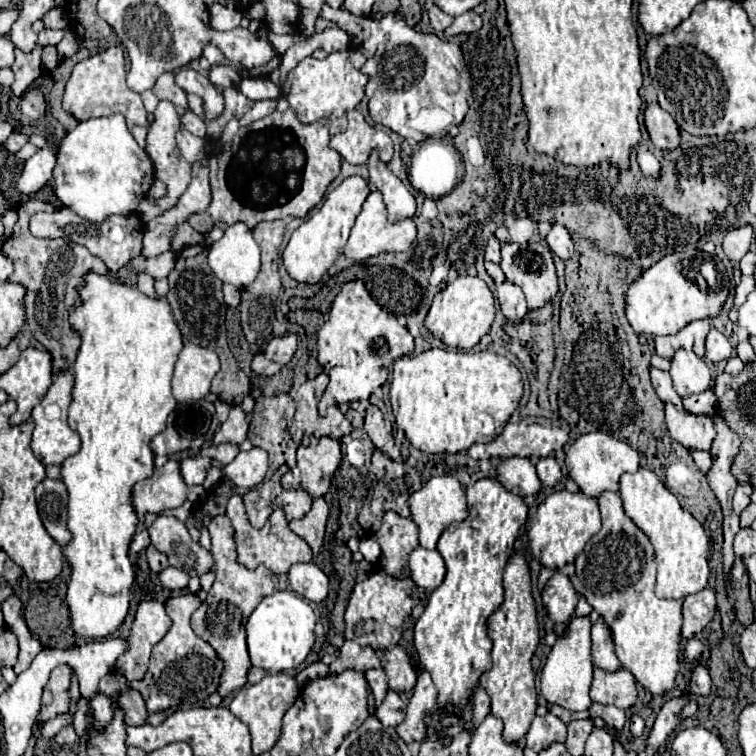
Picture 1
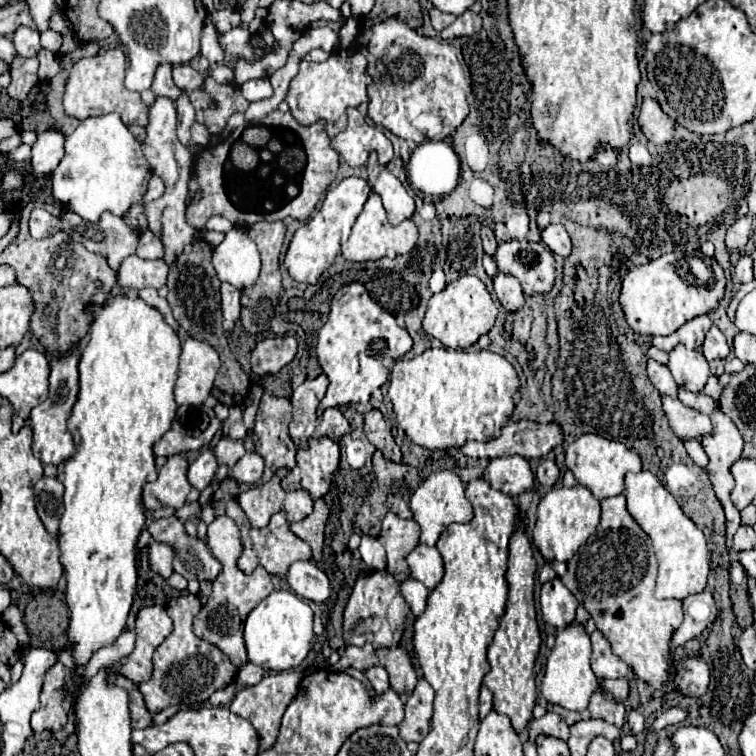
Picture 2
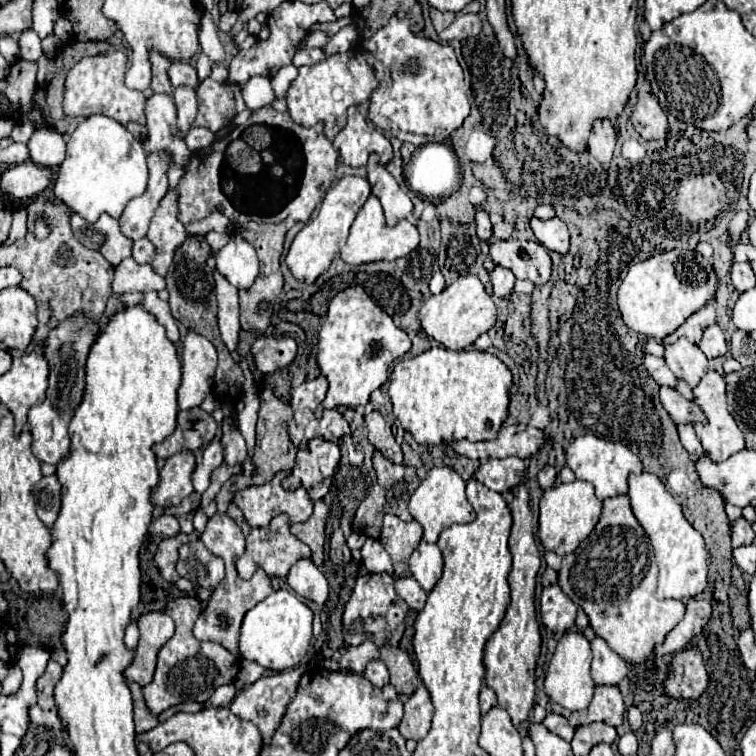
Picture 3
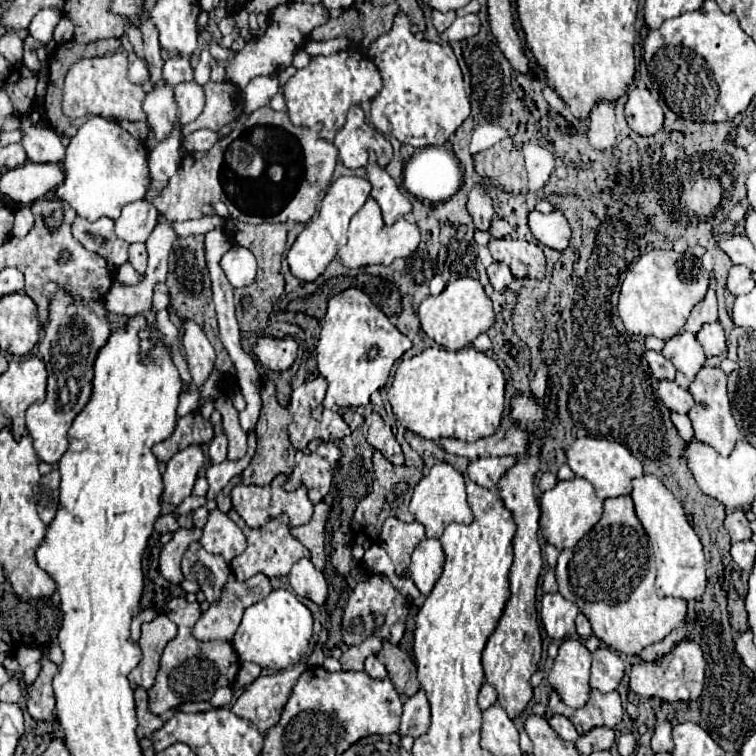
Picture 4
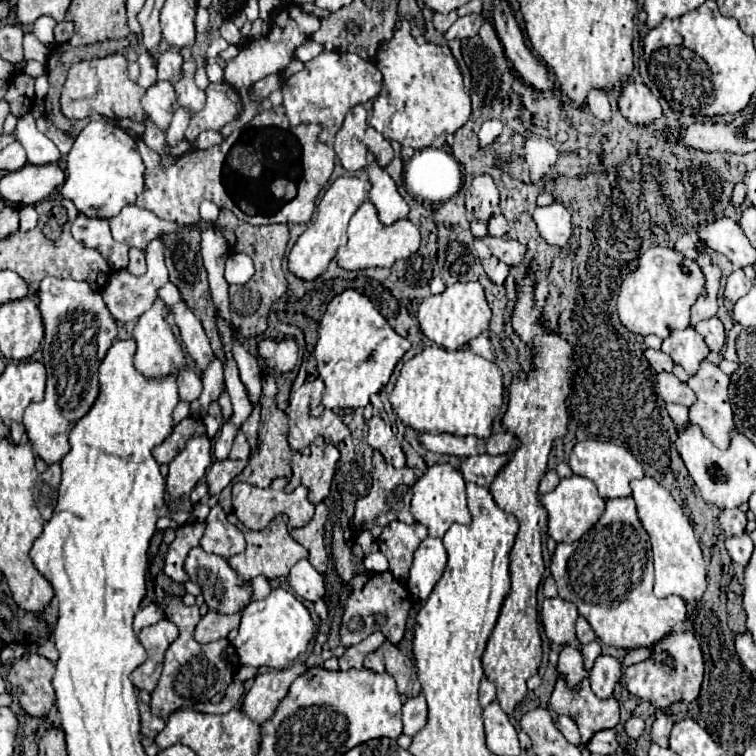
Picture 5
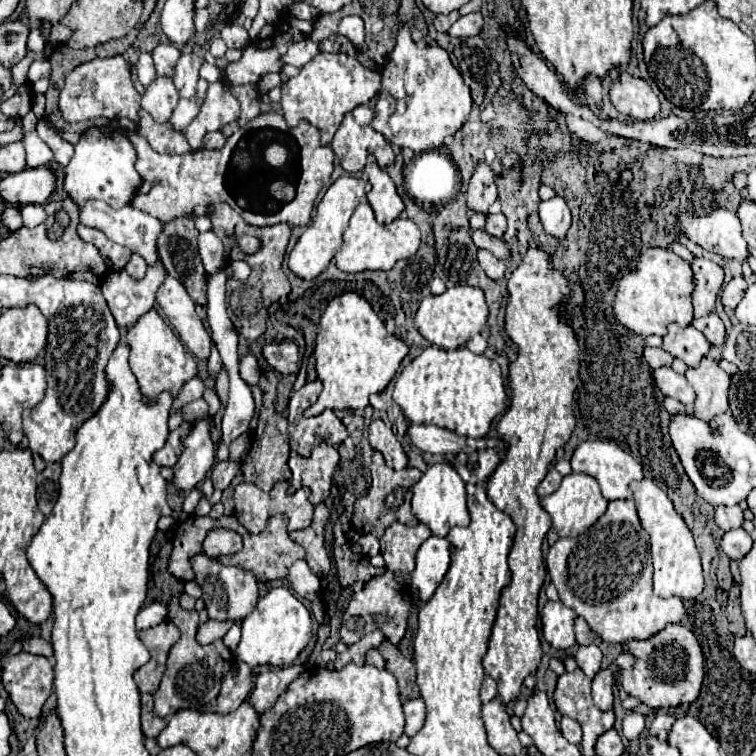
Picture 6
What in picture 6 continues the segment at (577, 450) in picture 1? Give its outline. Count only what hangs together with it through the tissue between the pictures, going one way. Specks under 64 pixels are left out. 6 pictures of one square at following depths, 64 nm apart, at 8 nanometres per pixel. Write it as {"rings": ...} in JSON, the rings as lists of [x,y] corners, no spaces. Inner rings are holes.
{"rings":[[[586,440],[582,442],[572,456],[572,470],[574,472],[584,472],[590,474],[598,480],[602,496],[606,500],[624,500],[624,498],[632,498],[630,492],[630,482],[632,480],[640,480],[642,478],[642,466],[620,446],[616,446],[610,440]]]}

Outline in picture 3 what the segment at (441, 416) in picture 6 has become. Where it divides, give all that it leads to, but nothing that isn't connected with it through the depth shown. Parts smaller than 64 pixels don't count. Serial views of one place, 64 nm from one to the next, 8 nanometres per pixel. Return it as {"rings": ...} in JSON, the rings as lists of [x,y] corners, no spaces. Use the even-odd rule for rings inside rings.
{"rings":[[[427,339],[427,348],[414,350],[412,345],[409,351],[416,354],[414,358],[398,362],[392,370],[388,394],[394,416],[420,444],[492,440],[508,414],[512,372],[494,354],[480,350],[452,352],[441,344],[432,346],[433,339]]]}

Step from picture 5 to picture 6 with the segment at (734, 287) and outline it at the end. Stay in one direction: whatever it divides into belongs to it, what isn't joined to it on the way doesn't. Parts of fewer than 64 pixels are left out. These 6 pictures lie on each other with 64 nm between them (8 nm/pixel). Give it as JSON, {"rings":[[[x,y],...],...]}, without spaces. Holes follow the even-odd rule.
{"rings":[[[734,276],[728,284],[726,284],[726,288],[722,290],[722,296],[720,296],[720,300],[722,300],[722,306],[724,308],[736,308],[738,306],[738,302],[742,300],[742,296],[744,296],[744,292],[746,292],[746,280],[742,278],[742,276]]]}

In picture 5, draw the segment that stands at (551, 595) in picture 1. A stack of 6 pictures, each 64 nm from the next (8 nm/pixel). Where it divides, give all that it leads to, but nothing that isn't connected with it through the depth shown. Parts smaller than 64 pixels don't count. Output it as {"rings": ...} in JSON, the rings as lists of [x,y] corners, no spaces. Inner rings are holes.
{"rings":[[[546,598],[542,604],[542,624],[550,642],[558,646],[568,646],[576,640],[574,622],[578,618],[578,610],[574,604],[562,598]]]}

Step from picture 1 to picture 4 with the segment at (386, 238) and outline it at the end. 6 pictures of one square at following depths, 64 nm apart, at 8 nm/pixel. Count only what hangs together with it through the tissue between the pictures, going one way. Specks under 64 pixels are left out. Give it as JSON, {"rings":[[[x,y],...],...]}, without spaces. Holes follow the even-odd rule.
{"rings":[[[368,198],[366,204],[352,216],[350,228],[348,228],[348,244],[340,248],[338,256],[346,268],[360,268],[360,266],[370,266],[370,264],[388,266],[396,258],[410,256],[418,248],[418,244],[420,244],[420,232],[416,224],[400,218],[394,226],[386,226],[382,222],[378,204],[372,198]]]}

